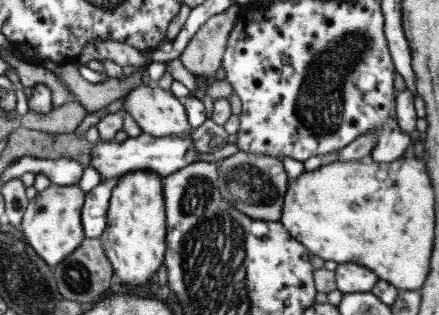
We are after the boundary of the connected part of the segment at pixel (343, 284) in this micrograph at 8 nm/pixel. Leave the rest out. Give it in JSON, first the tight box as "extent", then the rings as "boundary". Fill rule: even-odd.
{"extent":[334,263,379,293],"boundary":[[[343,263],[334,272],[337,288],[342,293],[369,292],[379,282],[373,271],[354,263]]]}

